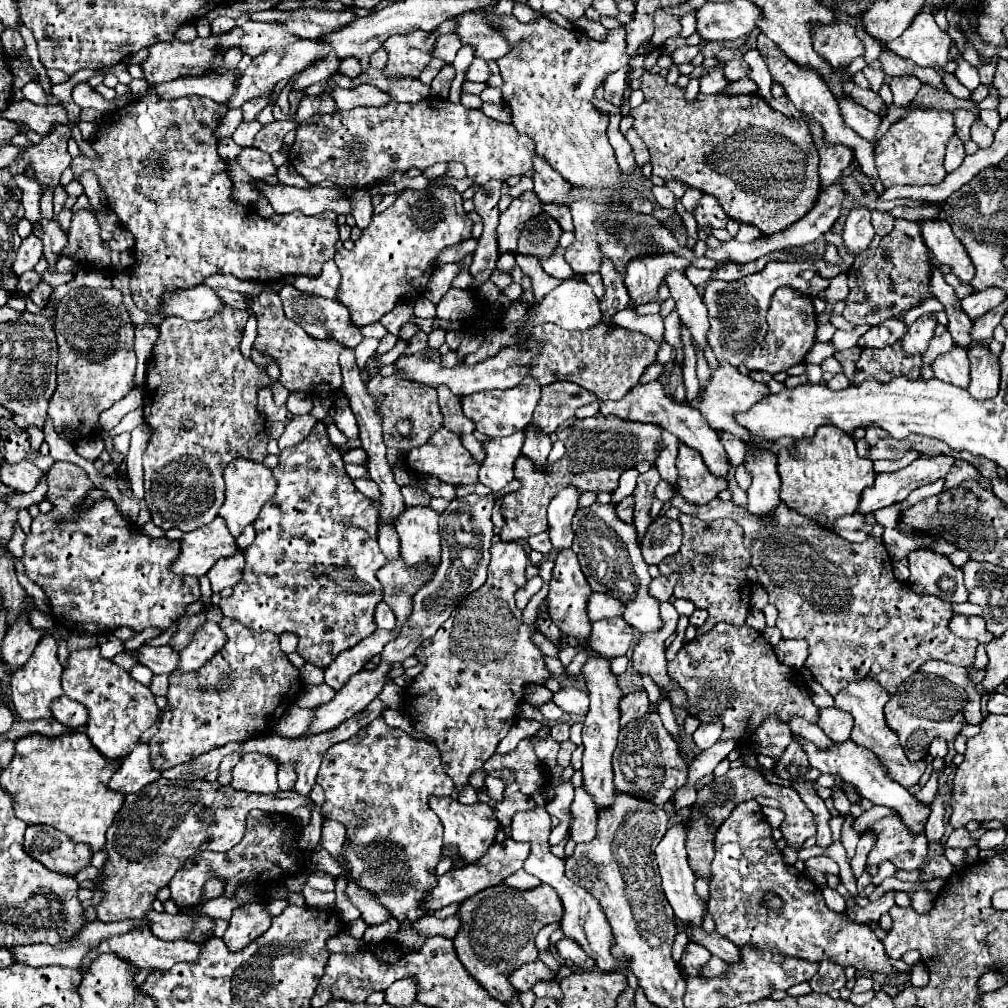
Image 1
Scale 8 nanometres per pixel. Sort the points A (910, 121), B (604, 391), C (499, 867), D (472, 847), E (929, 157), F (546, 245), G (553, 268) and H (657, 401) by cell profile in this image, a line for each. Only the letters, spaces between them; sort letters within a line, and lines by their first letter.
A E
B
C
D
F
G
H

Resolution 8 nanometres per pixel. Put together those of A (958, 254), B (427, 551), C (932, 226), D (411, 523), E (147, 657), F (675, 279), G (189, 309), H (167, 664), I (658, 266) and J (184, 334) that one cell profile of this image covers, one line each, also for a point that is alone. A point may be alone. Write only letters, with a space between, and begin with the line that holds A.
A C
B D
E H
F
G
I
J

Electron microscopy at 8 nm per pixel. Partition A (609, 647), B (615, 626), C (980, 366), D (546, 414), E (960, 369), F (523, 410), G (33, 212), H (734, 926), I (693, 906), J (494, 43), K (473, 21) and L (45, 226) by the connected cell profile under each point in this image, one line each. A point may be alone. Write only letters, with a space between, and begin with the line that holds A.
A B
C
D
E
F
G
H
I
J K
L

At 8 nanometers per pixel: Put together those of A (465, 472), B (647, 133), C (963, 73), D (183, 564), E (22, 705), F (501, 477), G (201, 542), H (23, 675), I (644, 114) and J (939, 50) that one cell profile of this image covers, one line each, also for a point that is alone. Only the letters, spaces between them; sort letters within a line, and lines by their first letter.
A
B I
C
D G
E H
F
J

